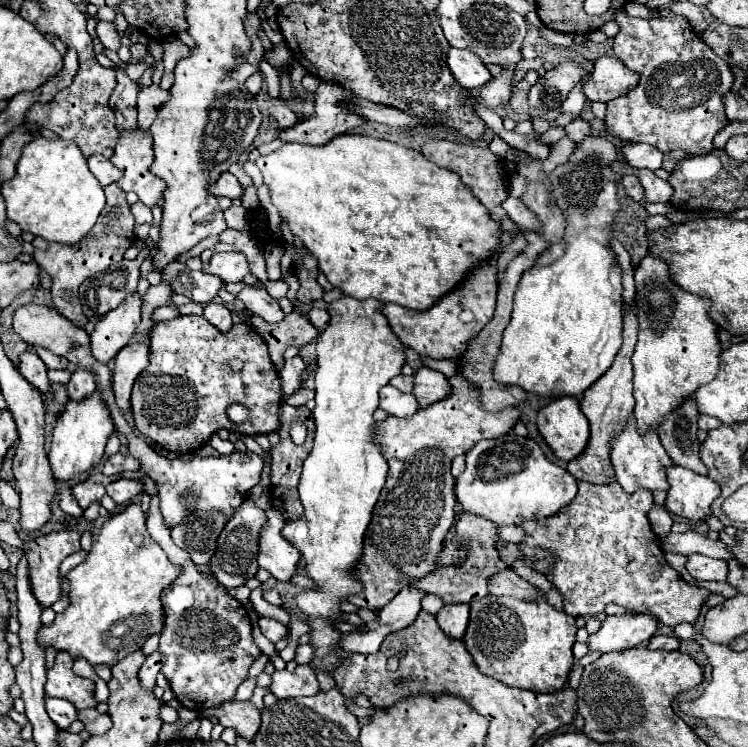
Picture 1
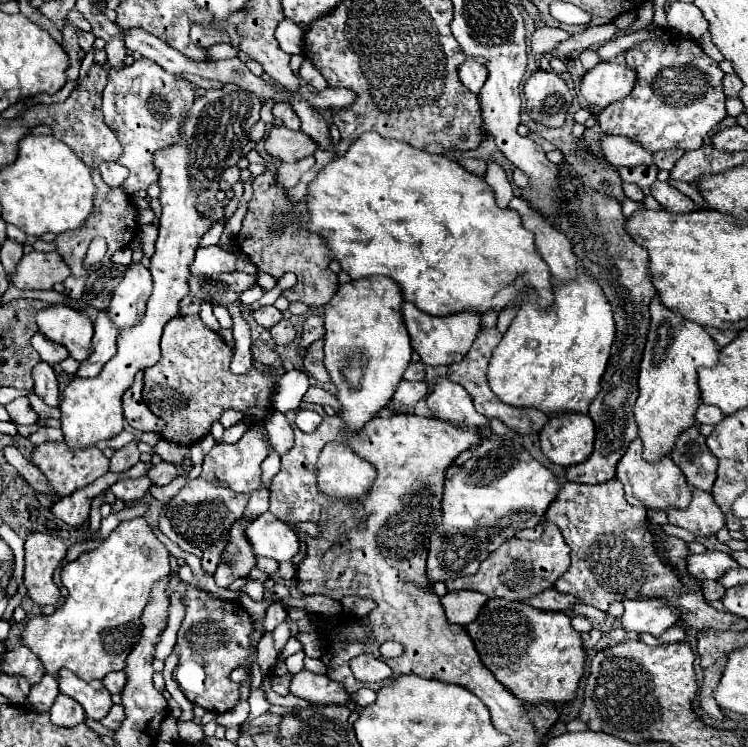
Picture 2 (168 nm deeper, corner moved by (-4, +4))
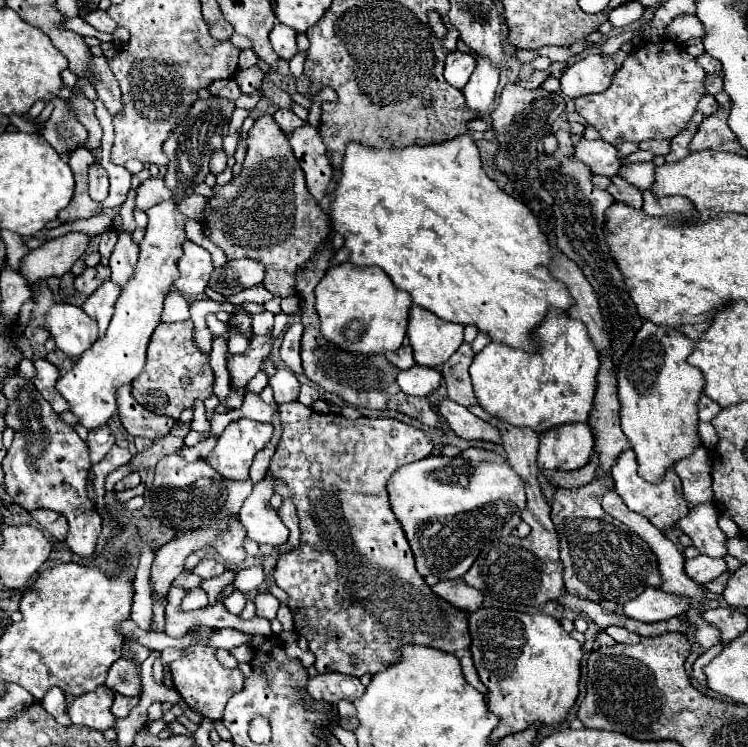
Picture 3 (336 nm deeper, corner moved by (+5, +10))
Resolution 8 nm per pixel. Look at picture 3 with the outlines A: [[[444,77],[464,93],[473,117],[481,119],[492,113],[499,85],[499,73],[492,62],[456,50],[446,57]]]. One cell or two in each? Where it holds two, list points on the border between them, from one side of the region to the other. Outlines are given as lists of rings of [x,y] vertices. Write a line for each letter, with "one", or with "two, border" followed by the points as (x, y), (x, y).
A: two, border (477, 58), (469, 80), (462, 90)

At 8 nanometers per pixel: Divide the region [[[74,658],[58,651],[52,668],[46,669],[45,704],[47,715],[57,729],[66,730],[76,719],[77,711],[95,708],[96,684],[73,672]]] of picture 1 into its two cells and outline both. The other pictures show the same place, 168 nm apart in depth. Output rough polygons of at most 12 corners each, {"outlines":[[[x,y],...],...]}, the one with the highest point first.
{"outlines":[[[57,652],[45,694],[77,711],[95,708],[96,684],[75,674],[74,658]],[[46,696],[47,715],[66,730],[77,710],[68,700]]]}

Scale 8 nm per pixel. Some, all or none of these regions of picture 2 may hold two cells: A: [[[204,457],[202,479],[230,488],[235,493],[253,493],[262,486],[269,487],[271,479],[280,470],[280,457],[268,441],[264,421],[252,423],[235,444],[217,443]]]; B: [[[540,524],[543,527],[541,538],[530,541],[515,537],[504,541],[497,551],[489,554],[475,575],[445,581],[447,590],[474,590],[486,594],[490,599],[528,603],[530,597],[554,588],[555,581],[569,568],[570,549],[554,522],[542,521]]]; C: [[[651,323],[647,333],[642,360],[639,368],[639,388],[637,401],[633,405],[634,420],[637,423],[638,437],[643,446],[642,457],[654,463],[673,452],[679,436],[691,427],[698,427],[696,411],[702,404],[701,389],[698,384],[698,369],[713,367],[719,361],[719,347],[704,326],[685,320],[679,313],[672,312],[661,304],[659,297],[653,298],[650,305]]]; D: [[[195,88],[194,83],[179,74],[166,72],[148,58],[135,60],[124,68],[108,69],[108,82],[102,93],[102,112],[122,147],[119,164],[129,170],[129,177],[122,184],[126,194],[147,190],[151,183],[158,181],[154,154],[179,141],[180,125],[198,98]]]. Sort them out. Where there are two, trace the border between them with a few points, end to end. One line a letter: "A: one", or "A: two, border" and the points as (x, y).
A: two, border (270, 445), (268, 448), (269, 453), (261, 463), (262, 485)
B: one
C: one
D: one

